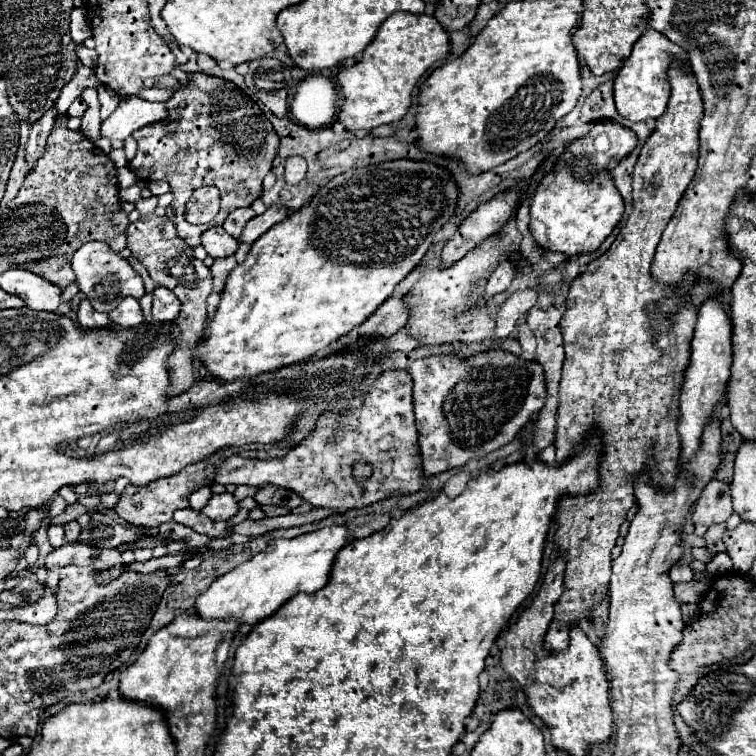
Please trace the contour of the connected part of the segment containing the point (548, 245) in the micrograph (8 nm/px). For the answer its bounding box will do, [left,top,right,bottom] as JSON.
[530,121,636,257]

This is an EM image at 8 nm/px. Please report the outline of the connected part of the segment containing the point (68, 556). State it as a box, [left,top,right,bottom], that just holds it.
[46,543,100,571]

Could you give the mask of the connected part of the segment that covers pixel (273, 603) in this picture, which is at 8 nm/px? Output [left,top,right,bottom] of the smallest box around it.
[196,525,346,625]

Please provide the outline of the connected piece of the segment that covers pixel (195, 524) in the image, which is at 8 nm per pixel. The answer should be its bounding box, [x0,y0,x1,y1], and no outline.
[174,509,228,537]

